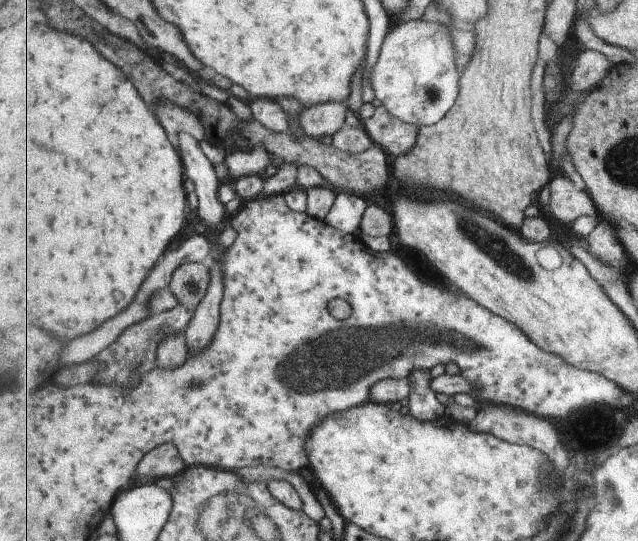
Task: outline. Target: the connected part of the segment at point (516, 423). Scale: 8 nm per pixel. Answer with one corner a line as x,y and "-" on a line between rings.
493,404
490,408
478,412
469,426
472,426
474,432
488,432
488,434
494,434
494,436
511,443
540,448
556,464
556,472
564,472
572,464
570,462
572,454
567,451
567,446
562,446
562,438
558,436
556,423
546,417
528,413
512,406

